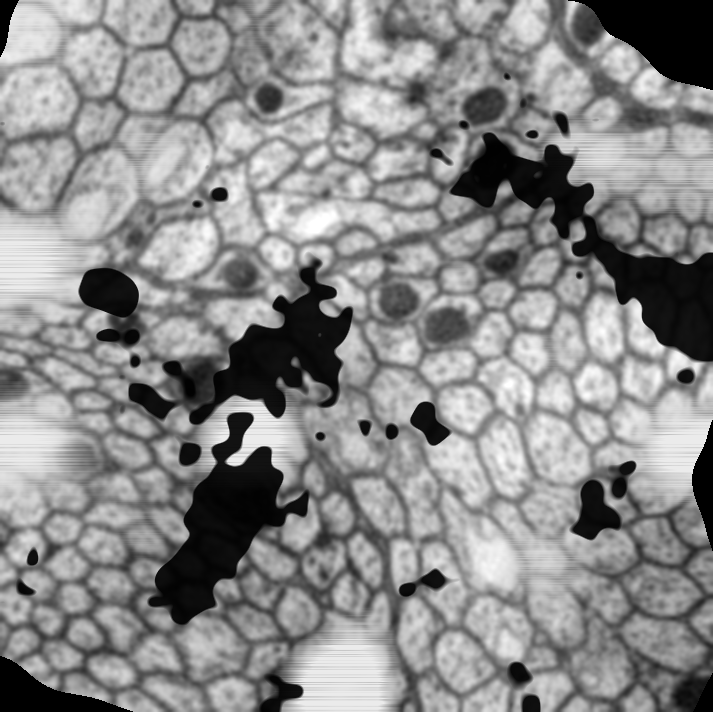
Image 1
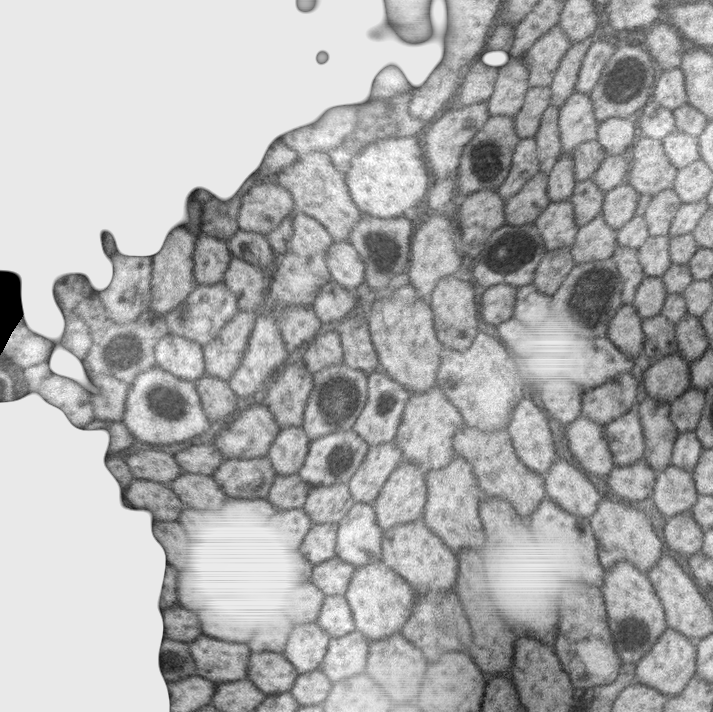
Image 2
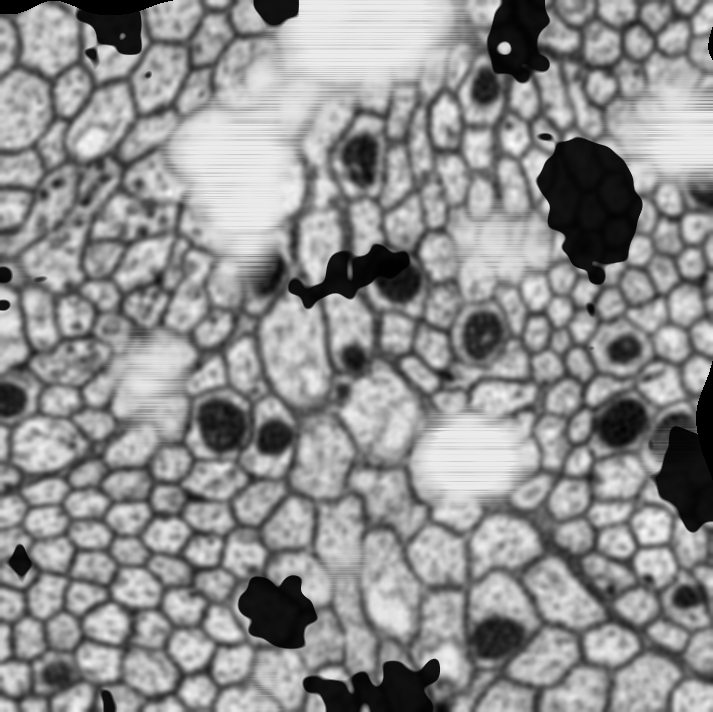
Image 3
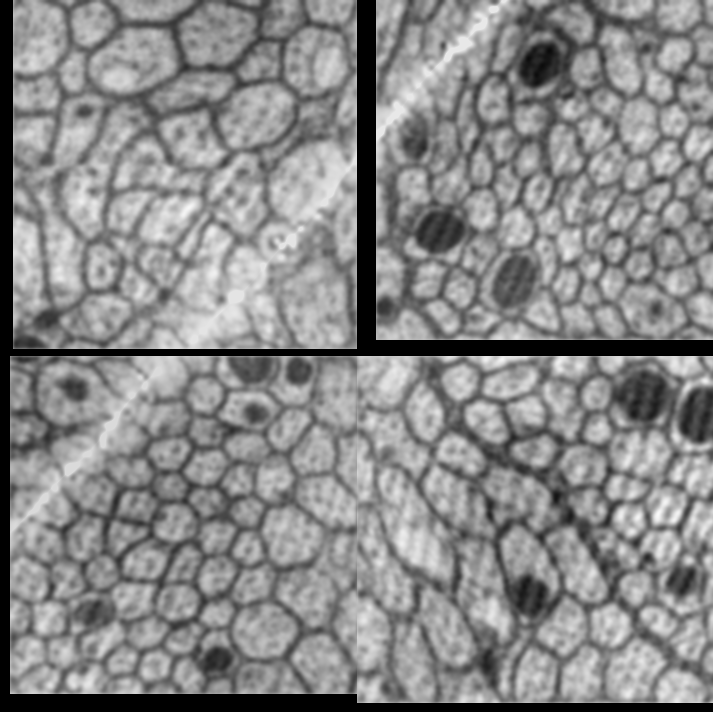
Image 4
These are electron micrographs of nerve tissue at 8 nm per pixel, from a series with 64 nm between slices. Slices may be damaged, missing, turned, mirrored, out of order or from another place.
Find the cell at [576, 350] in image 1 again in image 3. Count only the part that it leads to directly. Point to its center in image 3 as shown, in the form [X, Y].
[174, 571]

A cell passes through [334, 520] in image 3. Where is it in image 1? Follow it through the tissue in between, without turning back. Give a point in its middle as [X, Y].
[452, 460]

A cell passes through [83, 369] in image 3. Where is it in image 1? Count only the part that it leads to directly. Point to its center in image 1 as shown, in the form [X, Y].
[400, 160]

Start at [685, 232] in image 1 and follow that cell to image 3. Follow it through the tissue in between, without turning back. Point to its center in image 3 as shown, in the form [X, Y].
[47, 597]

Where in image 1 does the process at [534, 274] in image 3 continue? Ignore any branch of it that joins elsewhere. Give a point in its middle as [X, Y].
[171, 522]

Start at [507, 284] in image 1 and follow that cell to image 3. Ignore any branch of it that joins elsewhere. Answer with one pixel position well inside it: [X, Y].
[168, 499]

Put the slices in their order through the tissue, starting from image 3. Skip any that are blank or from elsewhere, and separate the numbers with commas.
3, 4, 2, 1

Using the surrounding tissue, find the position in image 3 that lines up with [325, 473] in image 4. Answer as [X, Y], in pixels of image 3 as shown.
[300, 553]

